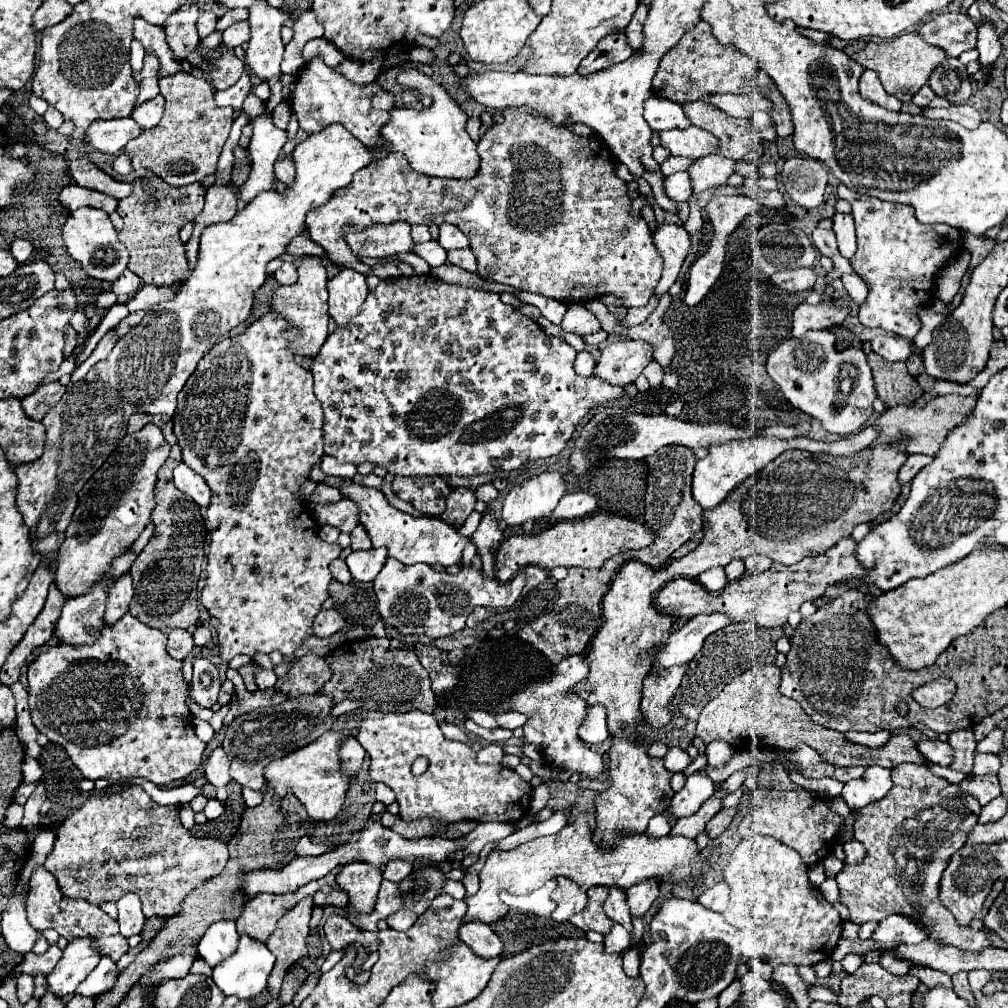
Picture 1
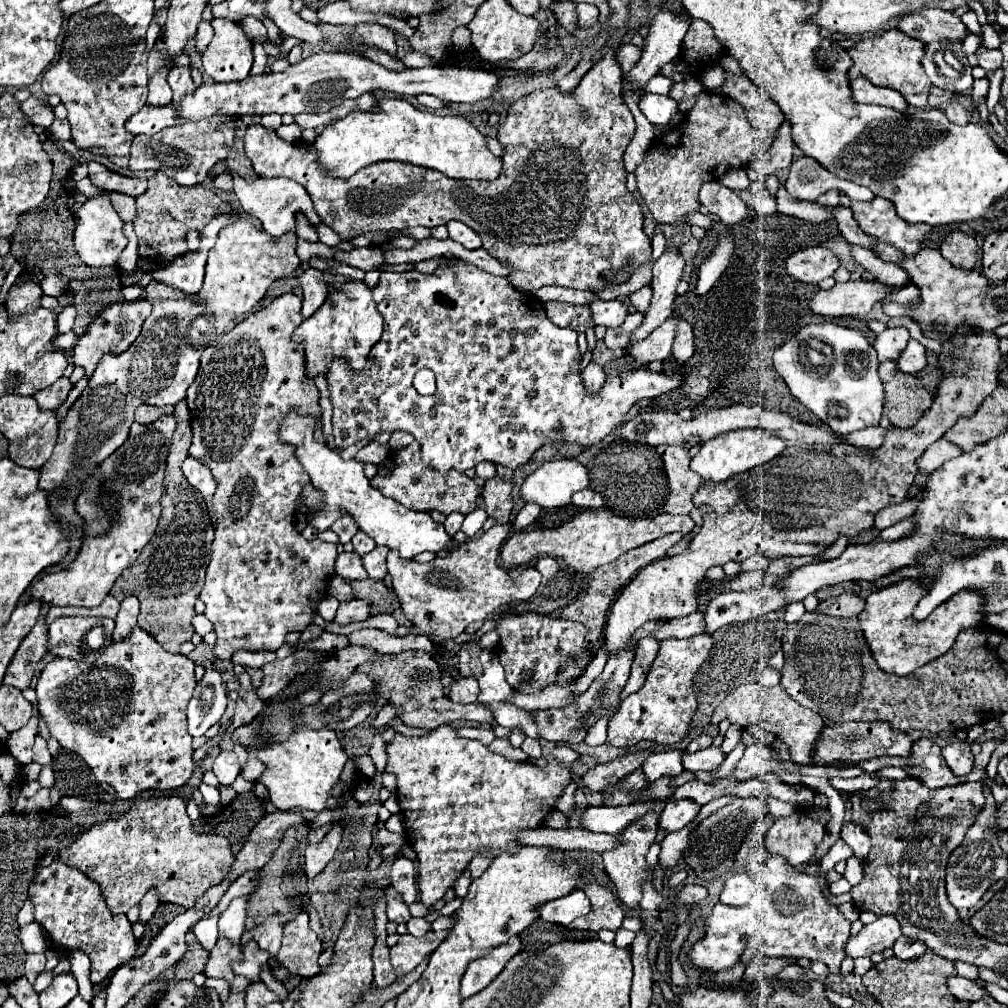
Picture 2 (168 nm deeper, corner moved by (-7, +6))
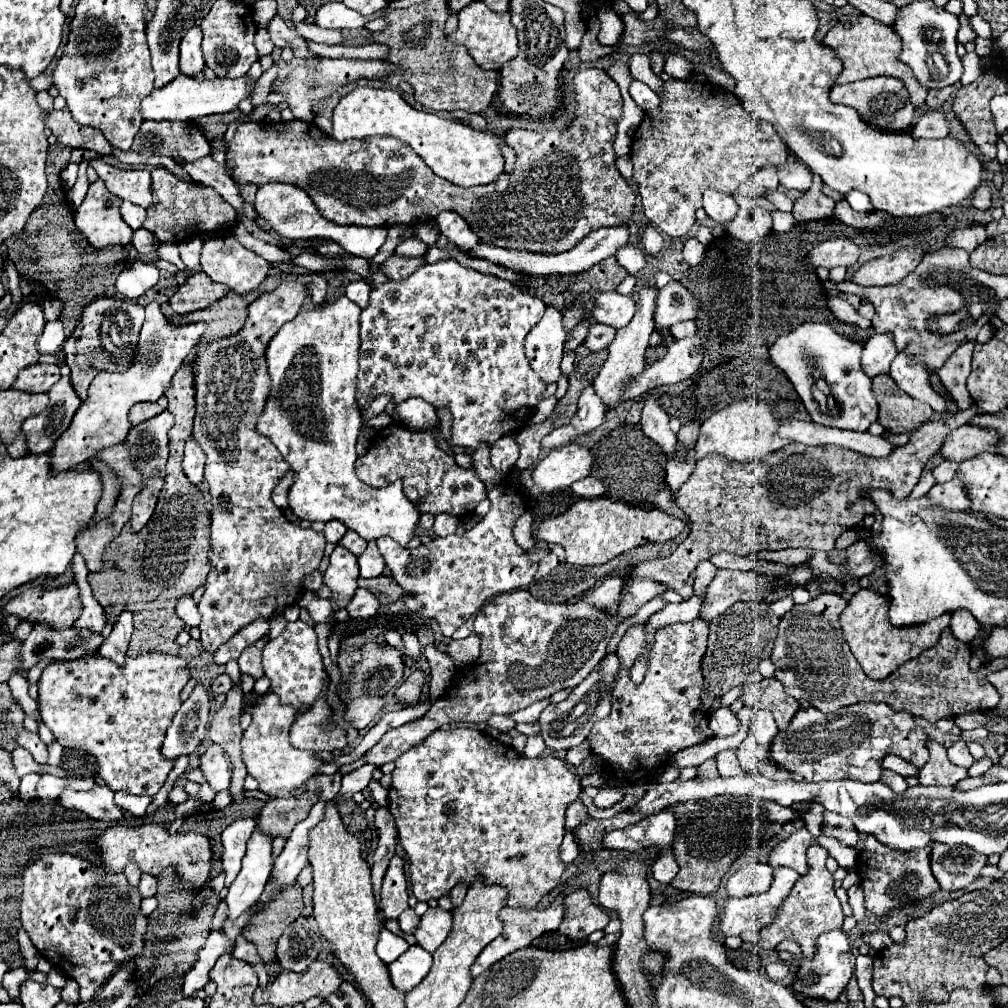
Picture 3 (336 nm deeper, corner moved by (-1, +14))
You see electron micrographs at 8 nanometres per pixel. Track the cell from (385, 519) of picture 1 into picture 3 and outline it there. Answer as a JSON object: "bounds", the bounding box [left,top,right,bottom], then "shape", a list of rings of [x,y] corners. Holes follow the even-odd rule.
{"bounds":[256,296,420,546],"shape":[[[340,296],[332,304],[300,312],[280,328],[264,354],[272,386],[256,432],[272,438],[296,474],[288,506],[300,520],[340,520],[368,542],[390,536],[406,546],[416,534],[420,512],[406,500],[400,480],[376,490],[360,482],[354,470],[354,446],[362,428],[356,408],[360,312],[354,302]]]}

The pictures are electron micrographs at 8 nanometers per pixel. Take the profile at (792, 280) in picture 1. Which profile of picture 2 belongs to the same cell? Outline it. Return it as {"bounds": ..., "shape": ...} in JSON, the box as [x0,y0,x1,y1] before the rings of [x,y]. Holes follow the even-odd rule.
{"bounds":[786,246,838,284],"shape":[[[820,246],[800,250],[786,260],[786,272],[806,284],[818,284],[820,280],[830,278],[838,266],[838,256],[832,254],[828,248]]]}

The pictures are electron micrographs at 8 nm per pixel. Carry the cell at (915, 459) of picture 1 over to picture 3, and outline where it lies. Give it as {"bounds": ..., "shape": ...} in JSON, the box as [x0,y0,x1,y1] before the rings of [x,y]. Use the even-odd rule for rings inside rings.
{"bounds":[940,424,1000,462],"shape":[[[964,424],[964,426],[956,428],[956,432],[948,434],[944,446],[940,448],[940,454],[952,462],[968,460],[968,458],[984,454],[984,452],[1000,454],[998,440],[1000,440],[1000,436],[992,428]]]}

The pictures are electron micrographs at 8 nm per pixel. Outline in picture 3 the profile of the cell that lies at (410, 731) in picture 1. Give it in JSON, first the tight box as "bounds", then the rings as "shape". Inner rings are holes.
{"bounds":[388,728,580,908],"shape":[[[472,728],[436,730],[420,746],[396,760],[388,794],[388,810],[396,818],[400,844],[410,862],[412,894],[420,902],[440,900],[442,896],[450,896],[456,884],[470,886],[476,876],[482,876],[484,882],[506,888],[506,906],[534,908],[560,884],[564,864],[558,854],[566,832],[564,816],[568,804],[578,800],[580,792],[580,776],[572,774],[558,756],[544,754],[530,760],[512,746],[496,742]]]}

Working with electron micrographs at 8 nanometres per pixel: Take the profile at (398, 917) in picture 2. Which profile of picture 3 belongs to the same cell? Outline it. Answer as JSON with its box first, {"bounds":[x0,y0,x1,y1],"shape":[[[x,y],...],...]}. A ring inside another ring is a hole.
{"bounds":[400,908,420,934],"shape":[[[406,908],[406,912],[402,912],[400,916],[400,928],[406,932],[406,934],[414,934],[416,932],[416,924],[420,922],[420,918],[416,916],[414,908]]]}

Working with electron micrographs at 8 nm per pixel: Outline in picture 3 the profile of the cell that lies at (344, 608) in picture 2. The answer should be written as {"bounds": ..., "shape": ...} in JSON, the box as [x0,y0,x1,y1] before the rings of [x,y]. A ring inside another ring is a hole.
{"bounds":[346,588,380,618],"shape":[[[358,588],[356,596],[350,600],[346,610],[352,618],[372,618],[378,612],[378,608],[380,608],[378,596],[374,596],[372,592],[364,588]]]}

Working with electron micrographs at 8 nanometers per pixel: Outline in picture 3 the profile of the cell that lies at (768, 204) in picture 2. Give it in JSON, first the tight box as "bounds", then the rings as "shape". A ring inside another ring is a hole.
{"bounds":[772,210,796,232],"shape":[[[776,210],[772,212],[772,218],[774,218],[774,232],[790,232],[796,226],[796,220],[792,214]]]}

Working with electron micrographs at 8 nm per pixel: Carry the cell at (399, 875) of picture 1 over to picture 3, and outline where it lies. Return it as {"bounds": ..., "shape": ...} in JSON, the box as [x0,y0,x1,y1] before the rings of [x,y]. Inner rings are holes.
{"bounds":[380,856,408,920],"shape":[[[394,856],[388,864],[384,874],[382,892],[380,892],[380,910],[386,918],[398,920],[400,914],[408,908],[408,892],[406,892],[406,874],[404,874],[404,860]]]}

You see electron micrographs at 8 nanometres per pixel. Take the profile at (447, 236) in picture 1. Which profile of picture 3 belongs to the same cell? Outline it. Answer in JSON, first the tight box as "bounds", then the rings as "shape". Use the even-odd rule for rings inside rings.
{"bounds":[436,212,478,250],"shape":[[[440,212],[436,222],[440,226],[440,232],[450,242],[454,242],[456,246],[468,250],[468,248],[474,248],[478,244],[478,236],[470,230],[470,226],[462,220],[460,214],[456,214],[456,212]]]}

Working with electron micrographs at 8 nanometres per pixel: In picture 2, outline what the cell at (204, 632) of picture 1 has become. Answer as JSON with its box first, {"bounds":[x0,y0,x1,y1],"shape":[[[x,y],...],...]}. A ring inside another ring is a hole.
{"bounds":[192,616,212,636],"shape":[[[194,616],[192,626],[194,626],[194,630],[196,630],[200,636],[206,636],[208,632],[212,632],[212,624],[210,624],[210,620],[208,620],[206,616]]]}

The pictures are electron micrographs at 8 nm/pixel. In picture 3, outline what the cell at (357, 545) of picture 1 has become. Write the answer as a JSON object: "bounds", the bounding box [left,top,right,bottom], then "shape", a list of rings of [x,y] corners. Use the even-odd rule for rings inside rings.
{"bounds":[340,530,366,556],"shape":[[[348,530],[348,532],[344,534],[344,538],[340,540],[340,546],[344,546],[346,550],[350,550],[352,554],[360,556],[360,554],[366,550],[366,540],[362,540],[362,538],[360,538],[356,532]]]}

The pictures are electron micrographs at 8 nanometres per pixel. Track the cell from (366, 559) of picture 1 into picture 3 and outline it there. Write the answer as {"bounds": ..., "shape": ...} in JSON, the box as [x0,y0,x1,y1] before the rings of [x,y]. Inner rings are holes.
{"bounds":[358,542,386,578],"shape":[[[368,542],[368,548],[358,558],[358,564],[360,564],[360,576],[362,578],[376,578],[384,572],[386,562],[384,562],[384,556],[378,552],[376,542]]]}

